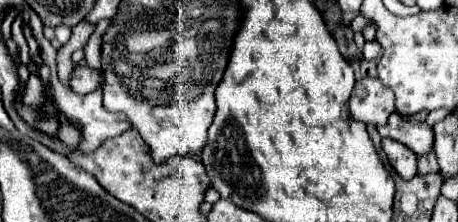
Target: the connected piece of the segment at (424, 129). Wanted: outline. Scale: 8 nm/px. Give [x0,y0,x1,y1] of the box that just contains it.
[377,113,433,155]

